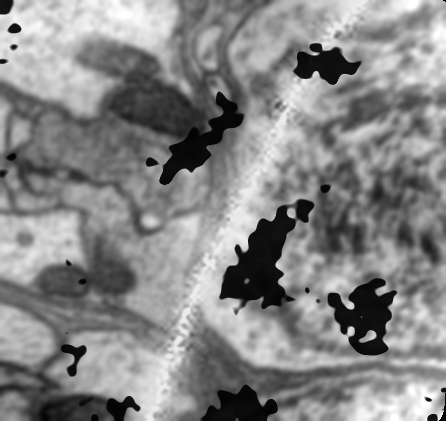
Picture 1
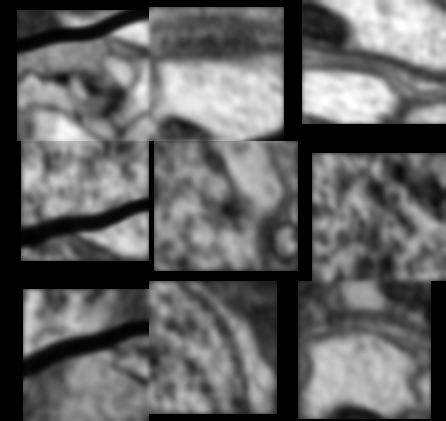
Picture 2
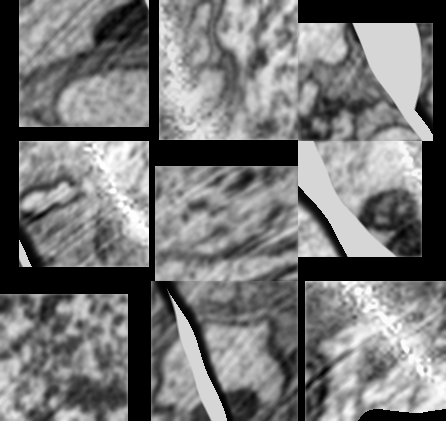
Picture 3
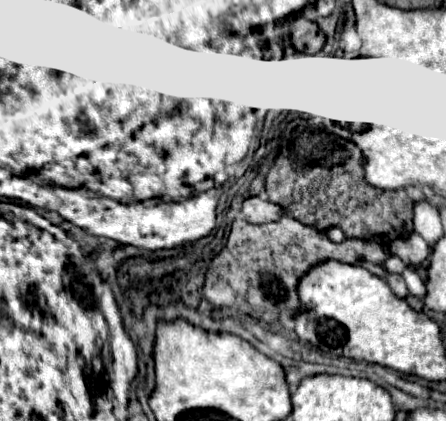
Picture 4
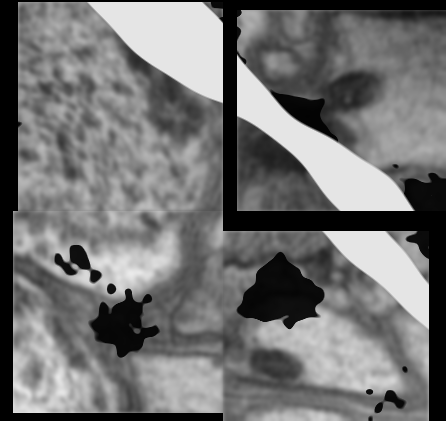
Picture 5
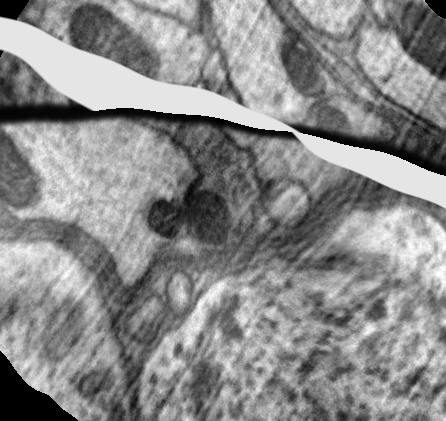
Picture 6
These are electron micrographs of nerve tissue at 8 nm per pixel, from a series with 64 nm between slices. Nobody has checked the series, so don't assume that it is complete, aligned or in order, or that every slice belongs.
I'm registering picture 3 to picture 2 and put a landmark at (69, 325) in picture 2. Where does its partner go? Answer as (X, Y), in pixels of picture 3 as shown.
(125, 147)

